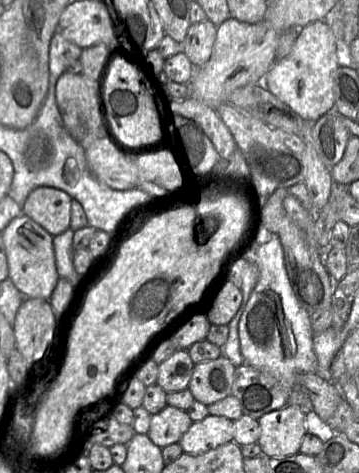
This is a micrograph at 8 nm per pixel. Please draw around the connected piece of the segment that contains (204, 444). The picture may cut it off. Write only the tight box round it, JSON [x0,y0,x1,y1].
[178,415,234,455]

